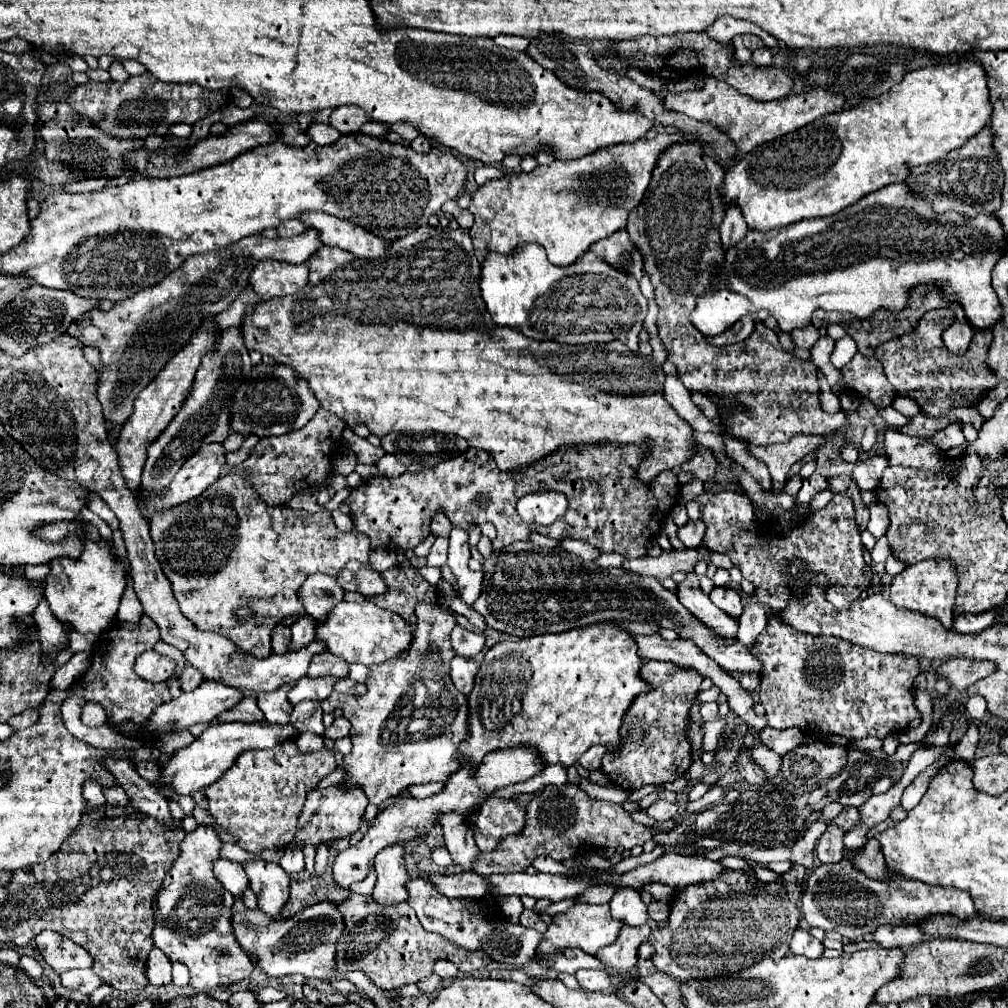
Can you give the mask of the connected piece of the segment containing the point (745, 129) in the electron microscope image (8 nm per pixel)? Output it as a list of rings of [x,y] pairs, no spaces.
[[[708,76],[704,90],[668,94],[664,98],[664,106],[666,106],[666,110],[682,112],[694,120],[714,122],[722,132],[730,134],[730,138],[736,142],[738,156],[744,156],[746,152],[750,152],[754,146],[760,146],[762,142],[770,142],[782,134],[788,134],[788,132],[794,132],[794,130],[806,126],[806,122],[812,122],[814,118],[842,110],[844,102],[842,102],[842,96],[830,94],[820,88],[808,88],[802,94],[790,94],[790,98],[780,98],[780,100],[770,100],[770,102],[754,102],[752,98],[738,94],[732,86],[726,86],[726,82]]]

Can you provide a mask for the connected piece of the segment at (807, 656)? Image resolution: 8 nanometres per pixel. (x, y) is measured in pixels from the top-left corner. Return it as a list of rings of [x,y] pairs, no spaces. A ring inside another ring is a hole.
[[[778,612],[768,616],[766,628],[758,634],[750,654],[760,660],[760,704],[766,708],[766,720],[772,728],[798,728],[826,734],[838,734],[848,740],[862,740],[876,736],[884,740],[888,734],[904,732],[920,712],[914,706],[914,678],[920,674],[918,658],[904,658],[898,654],[878,654],[870,648],[856,646],[834,636],[814,636],[794,630],[784,624]]]

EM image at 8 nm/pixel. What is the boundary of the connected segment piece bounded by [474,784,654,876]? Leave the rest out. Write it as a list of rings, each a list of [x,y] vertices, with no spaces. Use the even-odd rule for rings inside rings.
[[[562,784],[562,786],[546,786],[540,794],[530,800],[526,808],[526,822],[520,834],[510,834],[502,838],[496,850],[480,852],[474,862],[474,872],[480,876],[490,874],[506,874],[506,872],[526,872],[526,868],[538,856],[550,856],[558,862],[568,858],[576,858],[588,852],[594,852],[602,846],[612,848],[626,848],[632,850],[634,846],[642,846],[644,842],[652,840],[654,834],[648,826],[638,824],[632,816],[618,804],[592,800],[580,786]]]

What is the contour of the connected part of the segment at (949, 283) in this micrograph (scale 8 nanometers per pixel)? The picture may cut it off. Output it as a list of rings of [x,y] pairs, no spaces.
[[[894,182],[862,196],[834,216],[800,220],[768,232],[748,230],[744,246],[738,244],[736,248],[728,248],[724,262],[712,270],[710,286],[720,286],[720,292],[704,292],[696,300],[690,322],[698,332],[716,336],[734,326],[744,314],[766,308],[776,318],[782,332],[792,332],[794,328],[808,326],[816,308],[848,312],[860,320],[870,318],[876,310],[900,312],[908,306],[910,290],[918,284],[934,284],[944,300],[962,304],[970,326],[984,330],[1002,320],[1002,306],[990,284],[990,272],[1004,252],[1006,234],[994,214],[978,214],[976,218],[966,218],[958,212],[934,214],[932,204],[914,194],[906,182]]]

